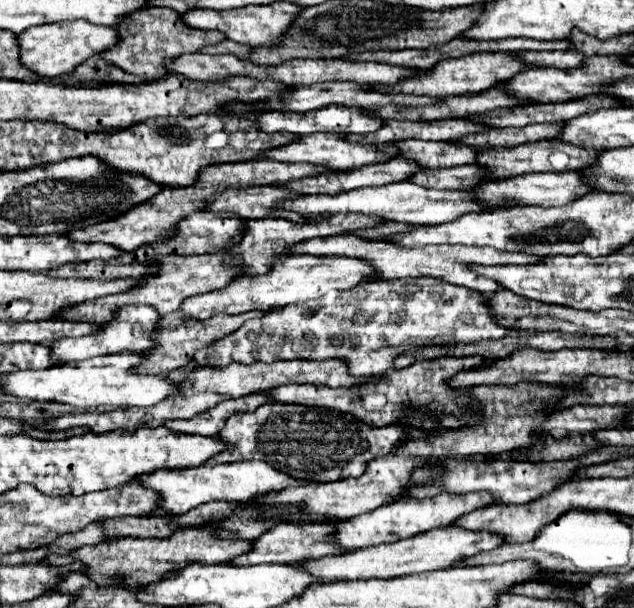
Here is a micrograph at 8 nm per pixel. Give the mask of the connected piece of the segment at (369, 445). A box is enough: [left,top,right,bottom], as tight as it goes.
[215,402,407,482]

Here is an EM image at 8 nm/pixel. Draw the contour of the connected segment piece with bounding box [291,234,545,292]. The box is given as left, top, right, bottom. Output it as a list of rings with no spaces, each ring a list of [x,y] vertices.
[[[341,234],[341,236],[329,236],[329,238],[315,238],[307,242],[299,242],[291,248],[293,254],[339,254],[339,256],[351,256],[351,258],[363,258],[369,260],[377,270],[379,278],[393,280],[393,278],[421,278],[431,276],[439,278],[449,284],[465,286],[479,292],[495,292],[499,290],[499,282],[485,278],[481,274],[475,274],[471,266],[509,266],[509,264],[539,264],[545,258],[535,258],[531,254],[519,252],[501,252],[491,248],[477,248],[477,246],[453,246],[453,244],[441,244],[441,246],[421,246],[421,248],[407,248],[385,240],[365,240],[355,234]]]

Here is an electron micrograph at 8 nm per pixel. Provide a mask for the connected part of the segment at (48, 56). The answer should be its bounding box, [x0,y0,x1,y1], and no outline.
[19,20,119,76]

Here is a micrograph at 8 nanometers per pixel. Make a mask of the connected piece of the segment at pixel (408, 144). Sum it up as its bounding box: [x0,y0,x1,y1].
[395,140,477,168]

